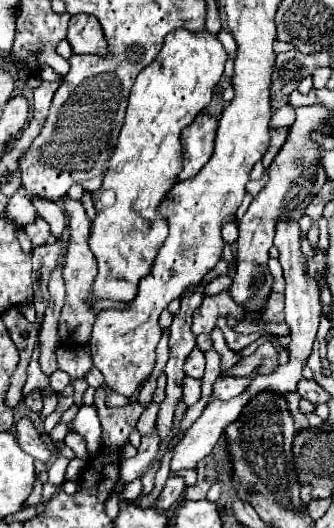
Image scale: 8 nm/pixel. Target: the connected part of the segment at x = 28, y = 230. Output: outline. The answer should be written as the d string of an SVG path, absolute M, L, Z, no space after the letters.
M38 219L36 223L24 227L24 233L28 235L32 247L38 247L38 245L44 245L46 239L50 237L50 227L48 227L48 223L44 219Z

